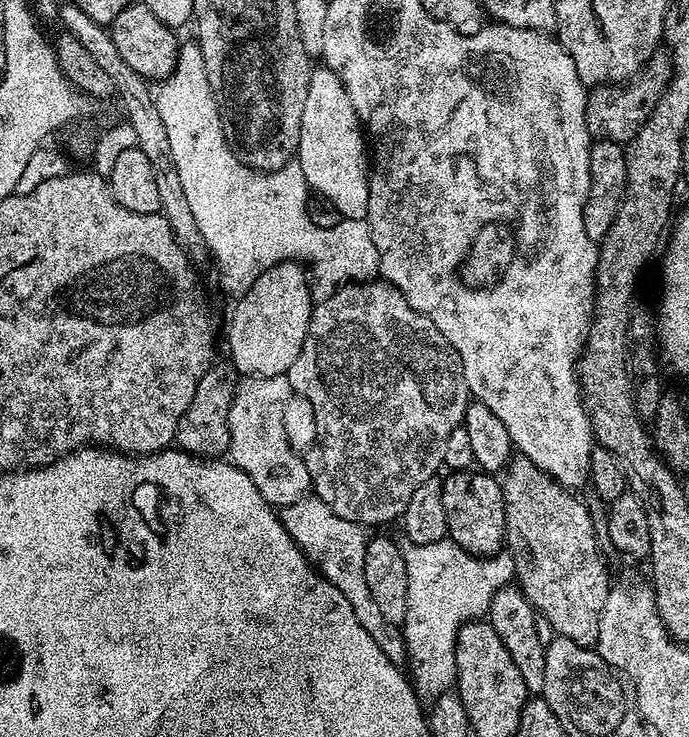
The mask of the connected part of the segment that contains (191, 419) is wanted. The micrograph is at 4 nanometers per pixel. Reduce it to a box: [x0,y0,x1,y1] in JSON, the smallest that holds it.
[175,362,238,458]

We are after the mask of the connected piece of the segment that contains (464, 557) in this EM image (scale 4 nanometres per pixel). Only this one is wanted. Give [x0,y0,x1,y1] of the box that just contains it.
[401,538,515,702]

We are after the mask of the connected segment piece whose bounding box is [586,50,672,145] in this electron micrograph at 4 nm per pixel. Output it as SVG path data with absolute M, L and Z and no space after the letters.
M657 51L651 56L639 74L623 84L602 84L588 92L586 102L586 126L589 136L596 140L609 140L627 145L638 134L638 130L650 118L654 106L662 98L672 81L672 53Z

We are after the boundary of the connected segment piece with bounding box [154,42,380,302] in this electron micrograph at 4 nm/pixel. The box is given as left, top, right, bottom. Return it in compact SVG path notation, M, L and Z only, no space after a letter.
M186 42L180 44L180 53L176 59L176 65L172 73L157 87L154 92L158 113L162 118L162 126L166 126L166 138L170 138L170 154L174 158L174 166L178 166L178 178L182 182L182 191L186 193L186 202L190 206L190 210L194 210L194 222L198 222L198 230L202 237L203 247L212 248L212 256L216 259L216 264L220 267L220 272L224 275L224 284L230 291L235 294L243 294L250 290L250 286L254 286L254 282L268 268L276 265L276 256L280 256L280 228L284 228L284 236L288 236L288 240L292 240L292 236L300 236L300 240L304 240L304 244L300 244L300 248L296 248L296 261L307 262L310 265L310 276L314 283L311 285L313 301L321 301L330 298L338 288L343 287L349 282L365 282L371 281L373 277L379 273L380 259L378 258L378 250L374 246L374 238L370 234L370 226L367 219L364 218L340 218L332 224L336 232L316 232L315 219L308 217L308 196L310 197L310 189L306 182L306 174L302 174L302 166L298 162L291 164L281 164L278 170L273 172L260 172L256 168L246 166L236 157L233 145L230 140L221 133L223 122L220 121L220 108L216 105L216 96L212 92L212 76L210 75L209 65L204 62L204 50L199 43Z

